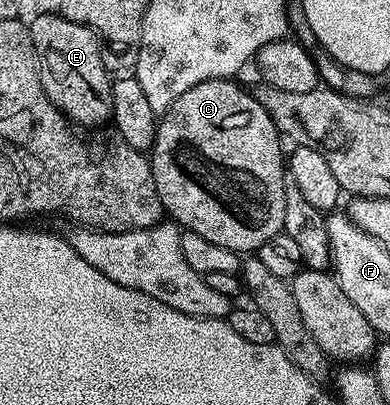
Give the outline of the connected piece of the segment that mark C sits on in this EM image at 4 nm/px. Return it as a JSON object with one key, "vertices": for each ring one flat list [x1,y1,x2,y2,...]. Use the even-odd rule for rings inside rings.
{"vertices":[[209,79,200,85,192,85,192,89,188,89,188,93,180,93,180,97,176,97,176,101,172,101,170,108,168,108,168,110,158,119,158,132,154,135,154,146,151,147,148,152,150,168,152,169,152,177,156,181,156,193,162,202,163,212,165,212,165,214,169,216,173,222,177,223,179,228,191,231,192,233,200,233,200,237,204,237,208,241,213,241,215,245,224,245,224,249,232,249,239,253,257,252,258,247,260,245,264,245,264,241,268,241,272,237,283,234,282,226,284,225,284,201,286,200,286,185,288,182,288,163,284,158,284,151,282,155,282,143,284,144,283,136,280,134,278,126,276,126,272,121,270,114,268,114,264,109,264,105,260,105,260,101,256,98,256,96,249,90,245,91,245,89,238,84,238,81,235,81,234,79]]}

